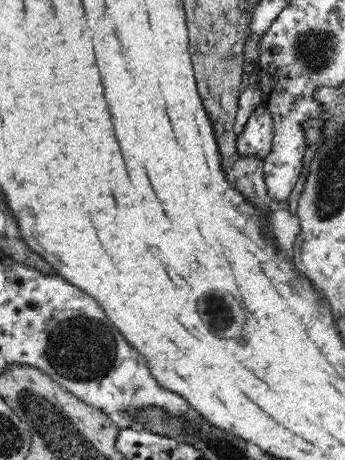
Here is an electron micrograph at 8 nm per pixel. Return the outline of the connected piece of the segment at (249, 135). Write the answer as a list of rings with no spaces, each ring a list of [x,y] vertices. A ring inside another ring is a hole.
[[[264,104],[255,107],[249,115],[247,125],[236,140],[237,153],[259,157],[263,160],[272,149],[274,120]]]

